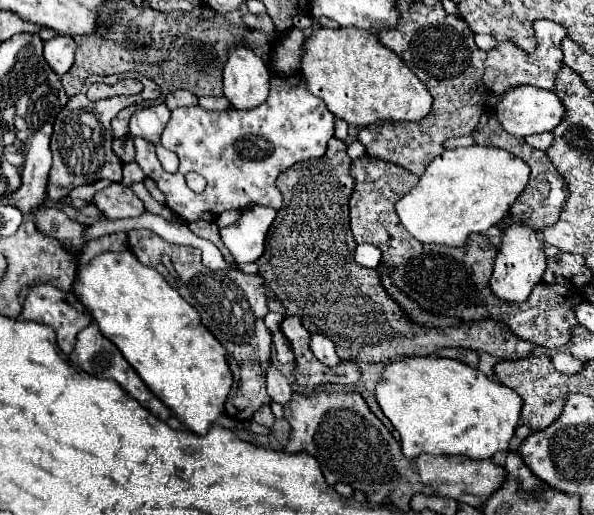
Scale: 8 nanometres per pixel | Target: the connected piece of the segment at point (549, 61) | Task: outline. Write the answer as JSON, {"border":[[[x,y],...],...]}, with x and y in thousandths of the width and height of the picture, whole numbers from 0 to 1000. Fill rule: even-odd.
{"border":[[[907,37],[897,45],[901,56],[901,72],[904,72],[904,95],[901,103],[880,103],[877,91],[864,87],[864,80],[843,80],[833,95],[827,95],[820,103],[816,115],[816,169],[823,177],[850,177],[850,169],[864,169],[864,165],[901,165],[901,169],[918,169],[918,173],[931,173],[931,157],[938,138],[948,126],[948,103],[944,103],[944,76],[955,68],[955,56],[934,41],[921,41],[921,37]]]}

